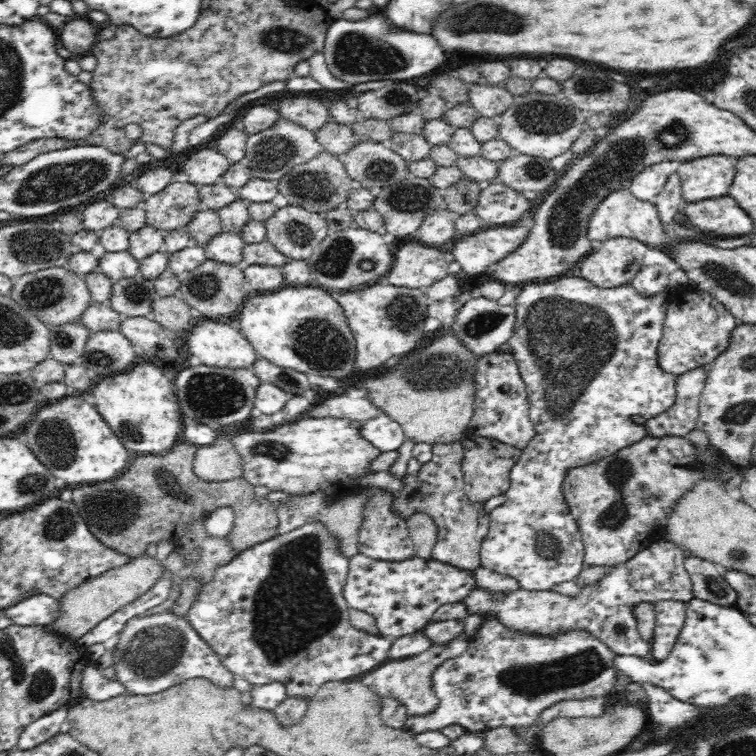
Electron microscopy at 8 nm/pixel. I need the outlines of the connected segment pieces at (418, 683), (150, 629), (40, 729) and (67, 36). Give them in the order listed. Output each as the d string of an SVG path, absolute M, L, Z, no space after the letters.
M463 632L445 645L432 644L430 648L413 657L386 660L370 672L362 673L360 682L382 697L380 715L386 726L402 729L408 717L427 716L436 709L439 700L431 686L433 670L445 660L461 655L467 649L469 638L470 636Z
M170 610L131 618L117 636L112 654L115 678L132 695L156 694L188 679L208 679L219 687L234 684L234 674L222 664L215 650L196 633L188 619Z
M60 705L50 714L42 714L41 718L26 726L15 748L30 750L58 734L62 723L68 719L68 709L68 706Z
M72 20L64 24L60 32L59 43L71 53L85 55L90 53L97 41L98 28L87 20Z

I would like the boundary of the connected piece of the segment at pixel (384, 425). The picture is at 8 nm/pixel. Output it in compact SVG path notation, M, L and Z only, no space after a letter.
M385 413L363 421L361 436L382 453L398 451L407 440L400 424Z

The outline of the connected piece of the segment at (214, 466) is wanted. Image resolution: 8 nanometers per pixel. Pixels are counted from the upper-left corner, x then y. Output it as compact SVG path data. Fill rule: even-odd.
M219 436L212 444L200 446L196 452L194 475L206 482L242 478L242 459L234 451L232 440Z

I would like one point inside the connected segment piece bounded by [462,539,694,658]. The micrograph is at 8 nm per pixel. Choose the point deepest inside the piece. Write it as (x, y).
(606, 609)

